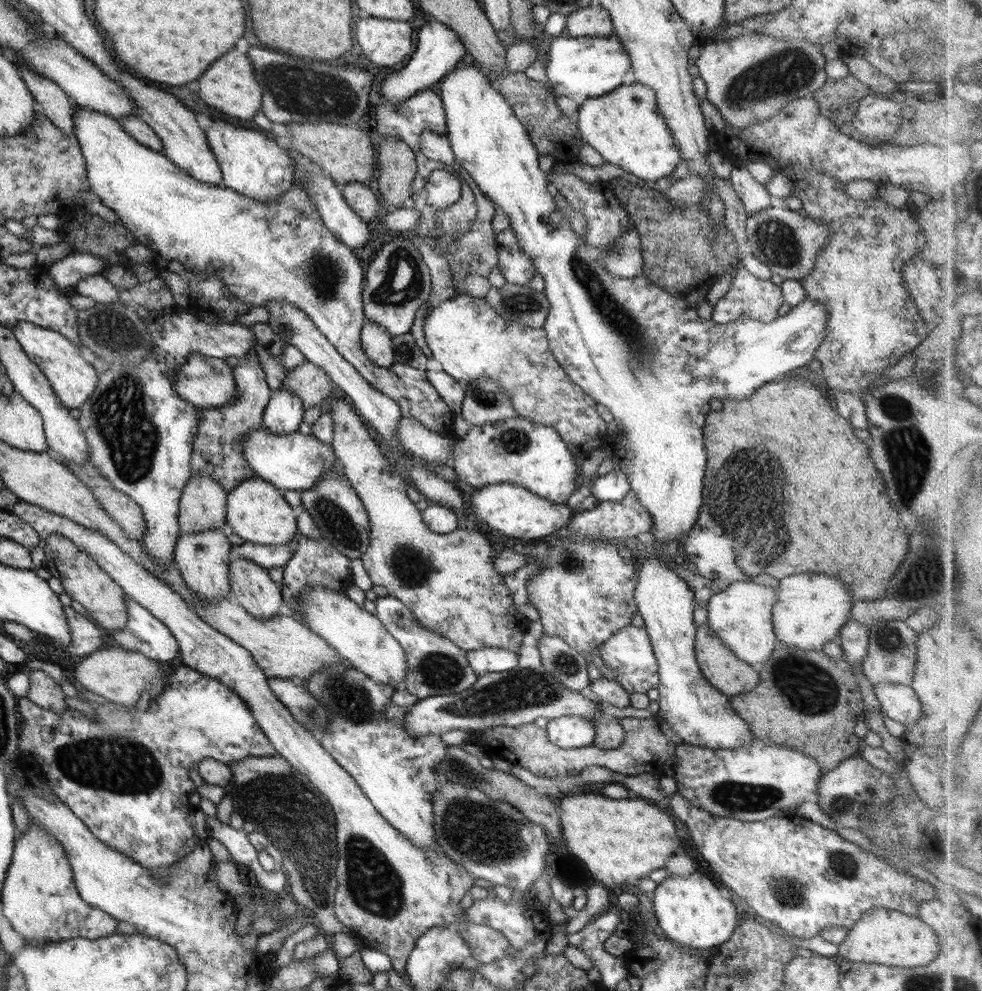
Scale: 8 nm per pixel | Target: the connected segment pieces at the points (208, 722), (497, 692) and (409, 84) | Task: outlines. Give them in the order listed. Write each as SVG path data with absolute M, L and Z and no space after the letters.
M180 664L172 668L165 682L164 690L150 701L147 710L100 703L93 705L95 718L76 709L52 712L26 697L18 702L20 753L34 756L52 792L83 820L96 839L147 869L177 864L196 846L205 844L192 826L194 814L201 810L201 796L190 779L190 768L205 758L230 765L251 756L277 755L244 699L218 679Z
M539 620L531 621L528 631L524 633L522 644L516 652L519 655L516 668L479 676L470 688L462 692L418 700L417 705L410 707L403 718L407 734L416 738L427 734L441 735L449 730L481 732L500 725L517 727L534 723L542 716L550 721L563 716L579 716L592 721L595 714L600 712L598 703L580 691L566 688L541 663L538 641L545 633L540 623Z
M430 17L426 26L420 28L416 38L418 38L416 40L416 51L410 57L408 64L398 70L398 72L390 74L380 87L379 93L384 98L384 103L399 104L399 102L404 102L414 96L417 91L436 87L436 84L446 74L450 74L459 66L458 62L466 54L465 46L456 36L456 33L432 17Z

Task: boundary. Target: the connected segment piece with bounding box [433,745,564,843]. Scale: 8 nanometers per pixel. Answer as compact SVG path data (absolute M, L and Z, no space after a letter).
M458 745L447 746L444 760L438 761L438 764L435 764L433 769L435 772L439 772L443 780L447 779L456 784L465 784L470 788L477 788L492 800L501 800L502 802L511 804L513 808L519 810L527 820L534 824L539 824L548 834L556 838L558 842L564 842L564 839L562 839L562 828L560 828L561 820L558 814L558 808L554 803L555 798L537 792L512 773L498 771L495 768L482 767L478 757L469 754Z

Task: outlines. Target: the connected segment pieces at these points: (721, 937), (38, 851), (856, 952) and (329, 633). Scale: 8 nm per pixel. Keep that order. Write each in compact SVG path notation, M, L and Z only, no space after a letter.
M698 872L686 877L669 876L663 880L654 890L652 902L653 914L666 936L683 946L700 949L714 949L726 942L740 921L734 903L718 888L722 887Z
M33 820L31 822L26 832L20 833L20 839L15 842L15 856L12 857L12 865L7 871L7 880L2 892L4 918L8 918L12 928L22 936L26 943L33 945L62 942L78 937L96 940L117 932L119 920L115 916L88 904L79 896L71 862L68 861L68 852L64 851L64 847L52 837L52 834L46 833Z
M878 908L871 909L861 915L860 920L854 924L847 932L846 938L839 944L839 951L836 956L852 962L880 964L899 968L917 968L925 966L931 960L938 958L941 949L939 937L934 932L934 929L928 926L919 916L910 916L902 912Z
M321 584L309 586L299 594L299 605L305 614L306 626L321 636L340 653L347 663L378 684L396 688L407 675L407 656L402 645L392 636L376 615L354 603L344 592L330 590Z

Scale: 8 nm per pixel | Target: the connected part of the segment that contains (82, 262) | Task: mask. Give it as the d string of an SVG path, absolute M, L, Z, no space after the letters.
M89 252L69 254L62 260L49 266L49 273L54 281L56 290L66 290L77 282L94 274L100 274L105 268L105 262Z

